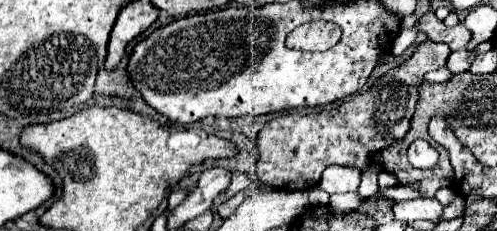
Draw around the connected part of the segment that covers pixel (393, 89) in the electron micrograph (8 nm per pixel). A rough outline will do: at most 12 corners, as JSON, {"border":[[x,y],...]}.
{"border":[[416,43],[378,85],[258,135],[260,181],[304,191],[406,135],[446,43]]}

